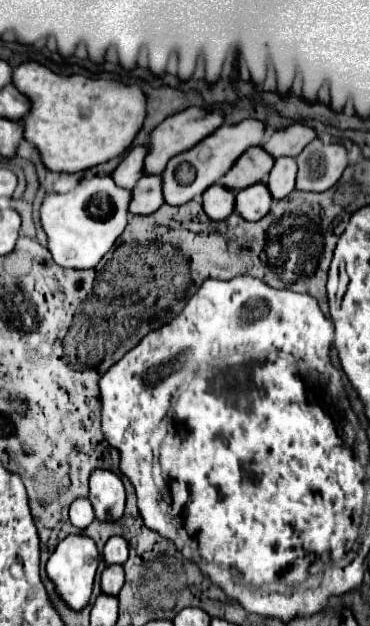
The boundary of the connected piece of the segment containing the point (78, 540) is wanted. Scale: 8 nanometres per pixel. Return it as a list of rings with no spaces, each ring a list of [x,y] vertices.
[[[70,534],[66,536],[54,550],[54,554],[50,556],[48,564],[46,564],[46,572],[52,578],[52,582],[56,584],[56,592],[60,594],[60,598],[72,608],[72,610],[82,610],[92,594],[92,584],[94,584],[94,574],[98,568],[98,548],[96,542],[92,538],[88,538],[86,534]]]

